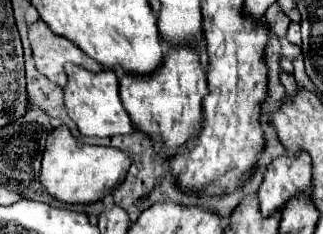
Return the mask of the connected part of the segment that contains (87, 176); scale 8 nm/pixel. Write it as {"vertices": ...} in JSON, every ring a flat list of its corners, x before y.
{"vertices":[[60,125,48,135,42,155,40,181,52,197,64,203,94,203,110,195,118,187,118,183,122,183,128,167,130,157,126,151,116,147,96,147,80,143,66,125]]}

